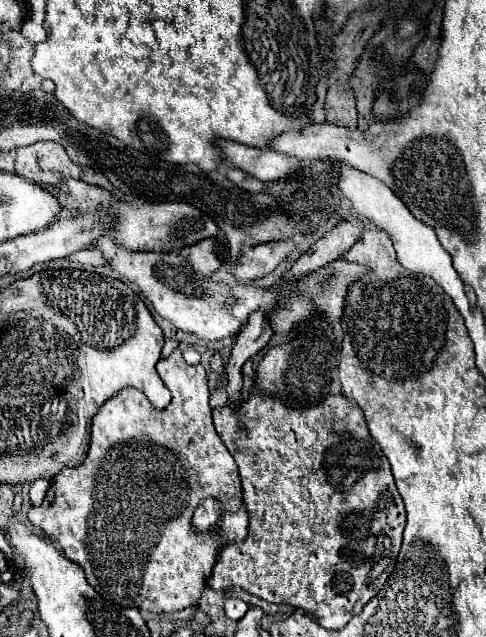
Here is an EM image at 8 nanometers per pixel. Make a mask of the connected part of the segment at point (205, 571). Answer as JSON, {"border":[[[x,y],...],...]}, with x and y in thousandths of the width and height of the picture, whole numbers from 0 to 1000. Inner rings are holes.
{"border":[[[360,548],[348,560],[323,568],[321,581],[352,614],[352,633],[340,642],[319,642],[294,617],[278,617],[270,608],[220,626],[191,655],[187,699],[175,724],[158,733],[134,733],[109,749],[88,790],[64,796],[60,818],[88,830],[93,840],[117,846],[142,881],[171,890],[179,915],[212,940],[237,943],[249,953],[348,962],[409,947],[438,893],[447,852],[455,846],[500,846],[508,837],[508,808],[504,796],[496,796],[496,755],[484,721],[438,670],[418,573],[385,573],[372,551]],[[430,777],[463,790],[455,837],[397,840],[397,802]]]}

